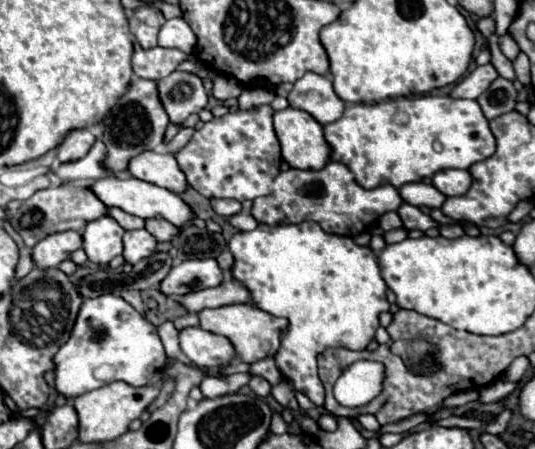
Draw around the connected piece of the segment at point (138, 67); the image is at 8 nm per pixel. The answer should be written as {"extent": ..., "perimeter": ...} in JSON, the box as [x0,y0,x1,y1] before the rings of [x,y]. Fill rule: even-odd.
{"extent":[132,48,188,80],"perimeter":[[[136,48],[132,56],[132,70],[136,76],[146,80],[162,80],[170,76],[184,60],[188,60],[188,54],[176,48]]]}

